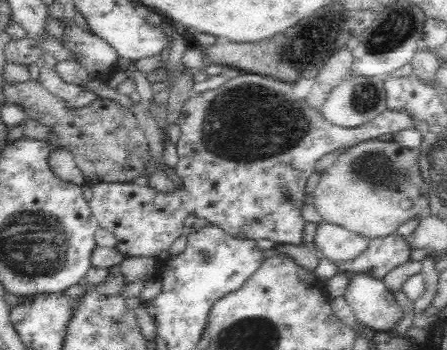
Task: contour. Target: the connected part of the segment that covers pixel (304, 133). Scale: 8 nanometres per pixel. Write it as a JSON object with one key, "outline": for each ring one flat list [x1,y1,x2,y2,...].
{"outline":[[243,73,215,89,194,93,183,105,176,121,181,135,176,143,178,163,174,170,181,179,181,187,175,186,171,191,162,192,149,185,139,186,132,181,90,185,92,197,88,204,98,227,108,229,115,235,115,247,125,258,147,256,158,259,158,254,169,249,181,235,183,220,188,215,203,217,233,237,271,239,275,244,303,244,303,227,306,222,301,216,301,209,306,194,305,185,309,176,315,172,317,160,340,147,353,146,385,133,394,134,413,124,408,113,387,108,359,127,339,127,317,113,302,97,297,97,289,83,257,73]]}

